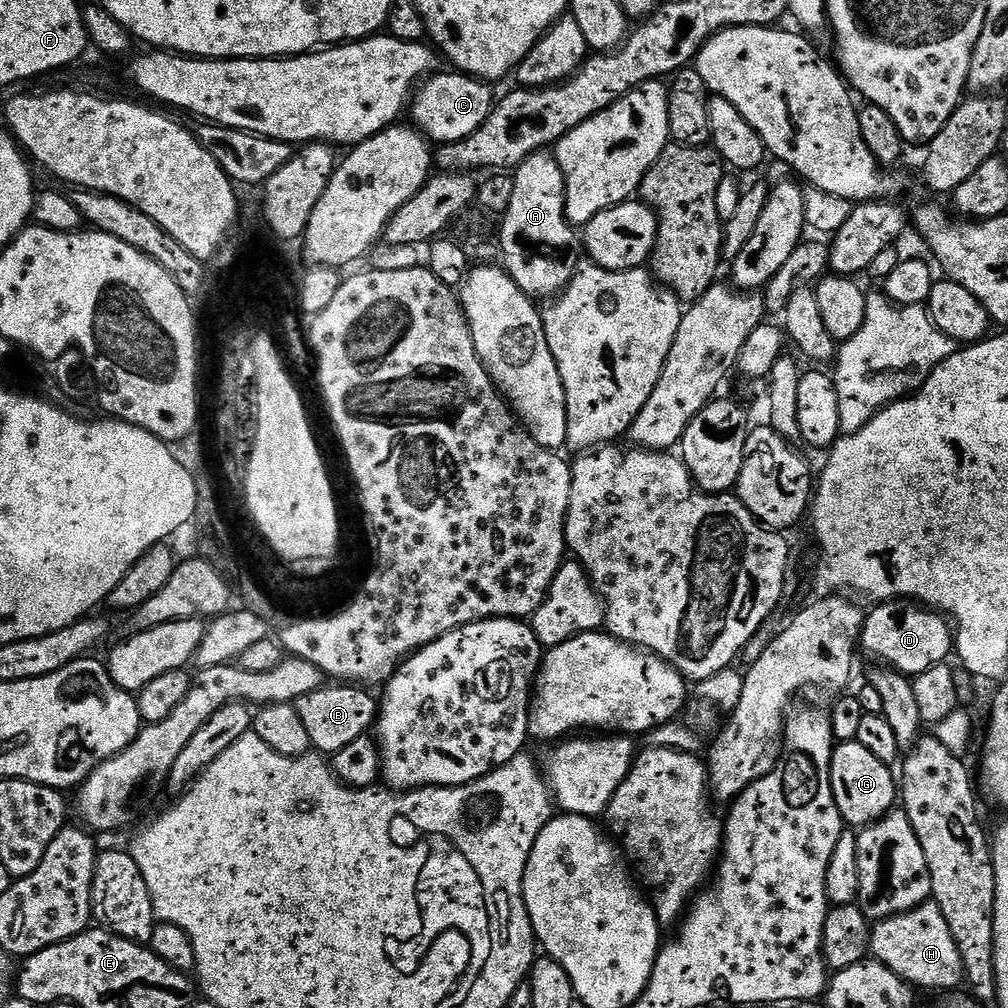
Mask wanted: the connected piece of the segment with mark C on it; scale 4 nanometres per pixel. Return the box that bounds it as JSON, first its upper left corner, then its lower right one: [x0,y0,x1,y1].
[410,70,494,146]

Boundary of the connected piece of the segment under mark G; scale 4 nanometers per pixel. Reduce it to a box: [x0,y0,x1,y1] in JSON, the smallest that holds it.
[830,742,898,830]

